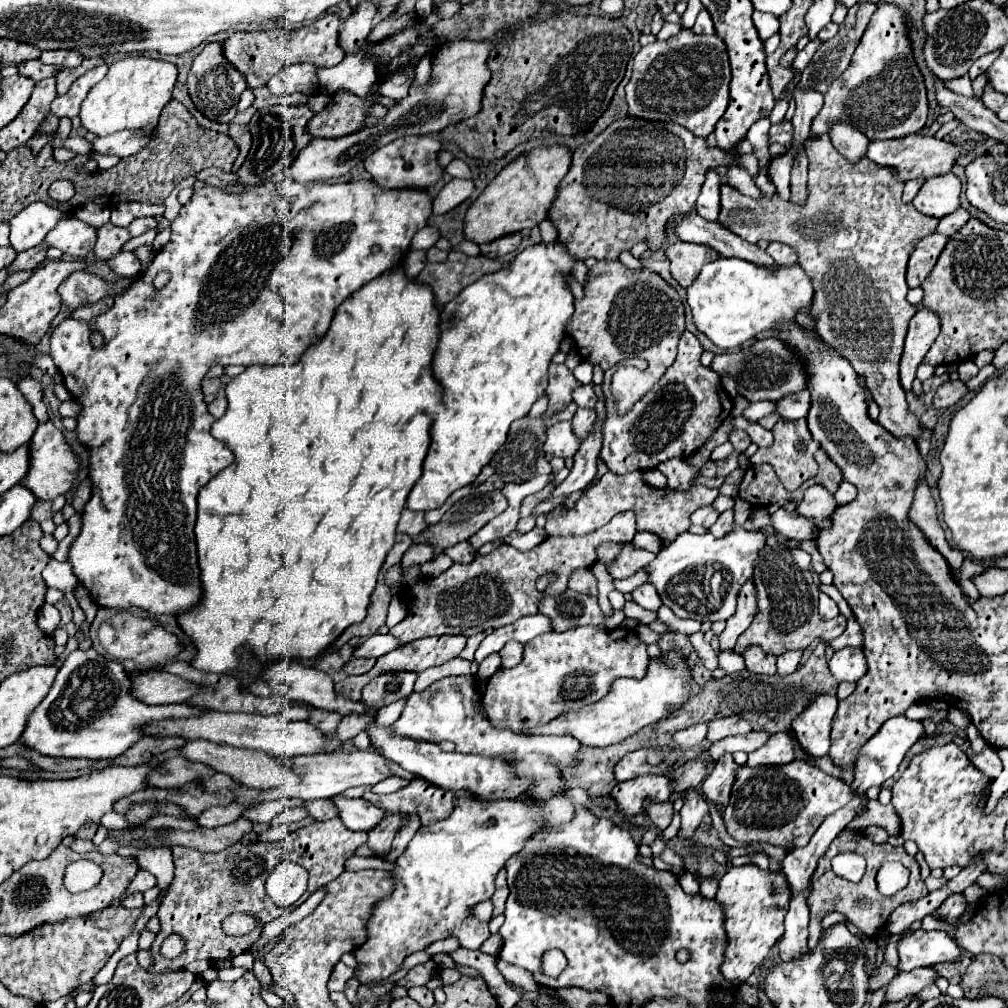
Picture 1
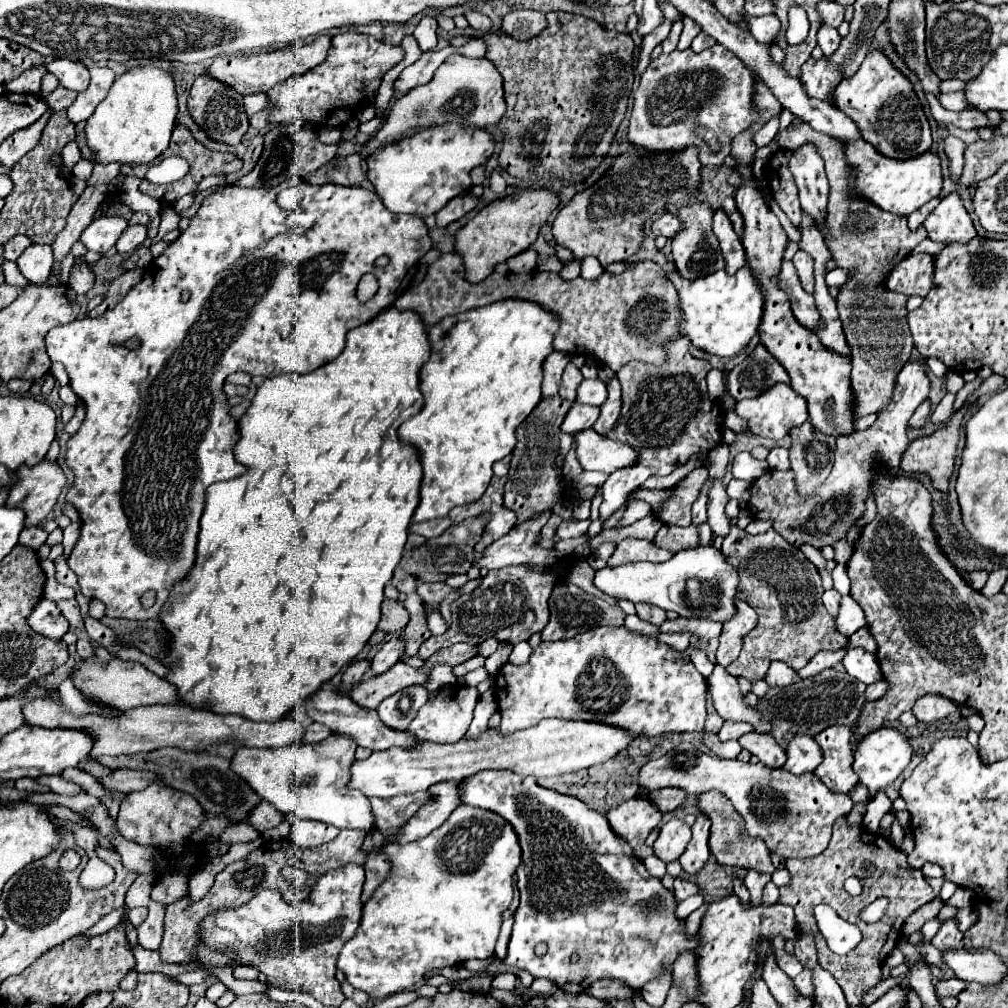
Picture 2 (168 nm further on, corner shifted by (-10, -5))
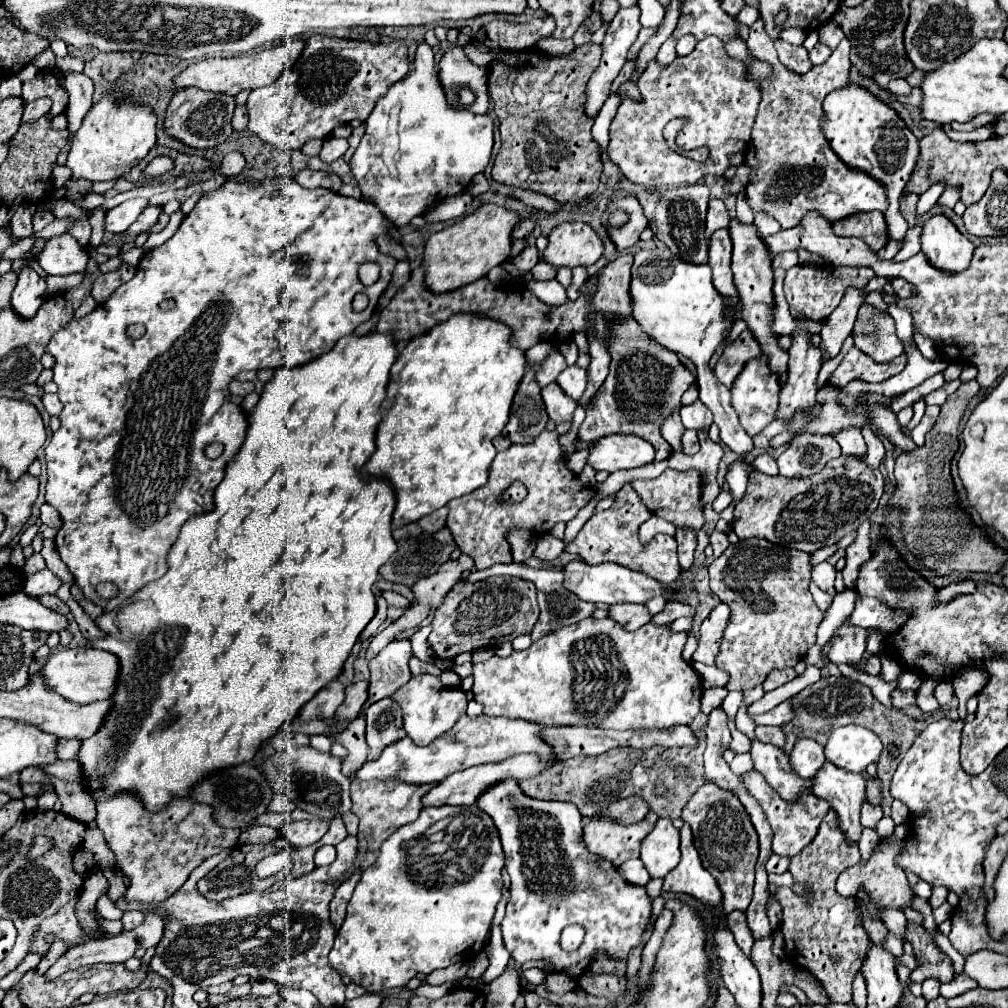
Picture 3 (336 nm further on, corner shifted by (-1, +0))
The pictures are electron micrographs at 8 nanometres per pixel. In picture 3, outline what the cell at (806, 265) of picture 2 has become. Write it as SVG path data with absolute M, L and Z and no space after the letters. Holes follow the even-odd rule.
M793 266L787 270L785 276L785 298L791 306L793 316L807 316L811 320L825 320L841 302L845 290L849 286L863 288L871 278L875 276L873 268L829 268L829 266L819 266L819 268L809 268L809 266Z

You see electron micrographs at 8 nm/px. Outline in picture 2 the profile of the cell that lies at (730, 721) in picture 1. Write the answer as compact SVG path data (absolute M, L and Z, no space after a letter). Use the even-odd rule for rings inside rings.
M756 731L744 735L738 739L744 749L748 749L752 755L760 759L770 769L780 769L786 763L786 751L774 741L772 735L760 735Z

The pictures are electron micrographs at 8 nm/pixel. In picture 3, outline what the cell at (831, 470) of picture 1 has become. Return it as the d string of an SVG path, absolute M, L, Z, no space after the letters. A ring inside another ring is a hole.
M839 456L829 460L819 474L799 480L767 476L759 470L753 470L751 474L747 492L735 508L735 534L741 540L761 536L773 544L803 552L831 546L845 534L857 530L877 508L885 486L881 468L869 468L863 456Z

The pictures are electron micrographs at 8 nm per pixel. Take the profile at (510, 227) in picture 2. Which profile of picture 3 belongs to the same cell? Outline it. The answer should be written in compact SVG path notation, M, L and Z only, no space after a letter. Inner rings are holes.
M481 204L473 214L467 214L457 224L433 234L425 244L423 264L427 266L425 280L433 292L449 292L487 276L491 268L505 262L511 254L513 230L519 224L519 214L497 204Z

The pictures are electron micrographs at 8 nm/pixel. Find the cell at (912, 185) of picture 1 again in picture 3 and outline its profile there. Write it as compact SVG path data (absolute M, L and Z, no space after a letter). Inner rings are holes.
M917 224L917 226L911 226L909 230L907 230L907 234L905 234L905 244L903 244L903 248L897 252L897 256L893 258L895 262L901 262L901 260L907 260L907 258L911 258L911 256L915 256L921 248L921 242L919 242L919 234L921 234L921 226Z

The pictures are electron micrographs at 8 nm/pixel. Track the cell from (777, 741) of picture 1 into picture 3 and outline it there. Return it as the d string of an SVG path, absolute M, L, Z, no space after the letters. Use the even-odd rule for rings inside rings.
M801 738L793 746L789 760L791 760L791 766L797 772L797 776L811 778L817 774L817 770L821 768L821 764L825 760L823 746L819 742L815 742L813 738Z

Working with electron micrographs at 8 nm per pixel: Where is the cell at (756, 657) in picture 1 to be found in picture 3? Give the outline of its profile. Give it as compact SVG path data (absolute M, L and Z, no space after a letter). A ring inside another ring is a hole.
M787 668L787 670L773 670L773 672L769 672L769 676L765 678L763 688L765 688L765 692L775 690L777 686L787 684L787 682L789 682L789 680L793 680L795 676L797 676L797 672L795 672L793 668Z

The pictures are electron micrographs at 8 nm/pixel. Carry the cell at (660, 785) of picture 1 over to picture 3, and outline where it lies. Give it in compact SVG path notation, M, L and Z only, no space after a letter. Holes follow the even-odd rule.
M591 816L583 818L585 824L585 844L591 852L599 852L603 860L611 860L621 866L629 858L639 856L641 840L653 830L653 824L641 820L635 824L621 824L613 818Z

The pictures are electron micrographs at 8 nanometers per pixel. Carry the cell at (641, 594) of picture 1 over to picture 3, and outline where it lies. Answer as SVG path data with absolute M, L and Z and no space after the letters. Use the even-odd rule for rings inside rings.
M617 604L617 606L611 606L609 608L609 616L619 622L625 630L637 630L641 628L643 624L651 622L651 614L645 606L639 606L639 604Z

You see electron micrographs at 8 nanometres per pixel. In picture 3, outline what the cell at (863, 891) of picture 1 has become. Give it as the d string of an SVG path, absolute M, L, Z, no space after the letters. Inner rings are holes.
M833 810L823 818L815 840L797 856L791 858L789 872L793 874L795 884L809 888L805 896L795 894L791 888L777 888L775 896L783 908L781 934L785 938L785 952L801 968L813 972L833 1002L851 1000L851 984L855 972L861 968L869 948L871 938L863 928L861 908L857 898L843 898L835 890L835 880L839 872L861 862L861 852L857 844L849 844L845 832L839 828L837 814Z

